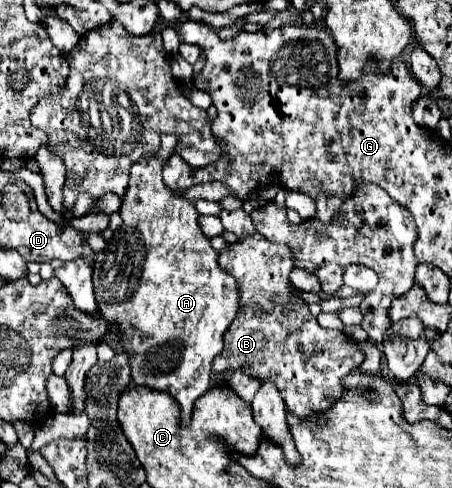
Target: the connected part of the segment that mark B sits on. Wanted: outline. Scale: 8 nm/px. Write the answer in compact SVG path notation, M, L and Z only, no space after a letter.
M253 233L247 239L227 245L219 255L219 265L235 277L241 289L241 307L235 321L225 333L225 347L221 355L215 357L213 371L217 375L229 375L241 369L243 373L257 377L259 381L275 381L287 409L291 409L291 413L295 413L297 417L309 417L311 413L329 409L329 405L339 399L339 393L343 393L341 379L363 363L363 353L343 331L323 329L309 313L309 305L289 291L289 273L293 269L291 251L287 251L285 245L271 243L259 233Z

